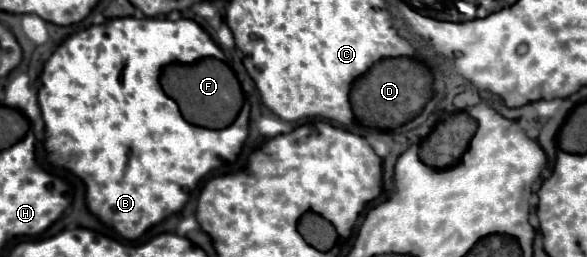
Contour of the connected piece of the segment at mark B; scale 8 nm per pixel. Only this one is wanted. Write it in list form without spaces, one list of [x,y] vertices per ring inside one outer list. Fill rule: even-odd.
[[[145,17],[141,20],[137,18],[111,18],[105,24],[99,26],[89,26],[85,30],[81,30],[79,34],[71,36],[67,42],[63,42],[51,56],[49,60],[43,64],[43,86],[37,92],[37,100],[39,100],[39,108],[41,108],[41,116],[45,122],[45,150],[47,150],[47,158],[51,164],[73,172],[83,184],[85,184],[85,202],[91,214],[95,214],[105,226],[113,228],[115,232],[119,232],[125,240],[136,240],[153,224],[161,222],[163,218],[167,218],[173,212],[179,212],[189,193],[194,190],[201,178],[211,172],[213,168],[219,168],[223,162],[231,162],[237,158],[247,134],[243,134],[243,118],[239,118],[239,122],[235,122],[235,126],[227,126],[227,130],[199,130],[199,126],[187,126],[187,122],[183,122],[183,118],[179,118],[179,108],[175,106],[175,102],[171,102],[171,98],[165,96],[165,93],[160,85],[159,77],[161,68],[172,63],[193,63],[204,57],[225,58],[225,54],[221,52],[221,48],[211,40],[209,34],[205,34],[205,30],[187,18],[171,21],[168,19],[157,19]],[[135,162],[139,162],[139,166],[147,166],[147,180],[139,180],[135,176]]]

